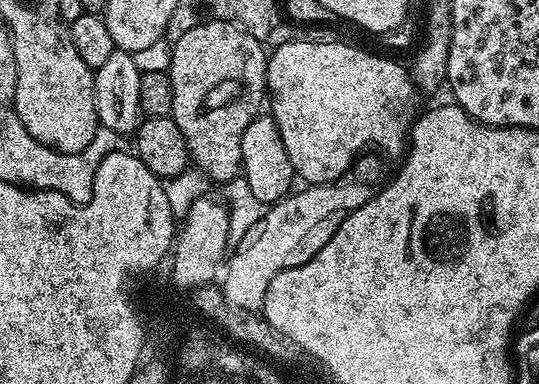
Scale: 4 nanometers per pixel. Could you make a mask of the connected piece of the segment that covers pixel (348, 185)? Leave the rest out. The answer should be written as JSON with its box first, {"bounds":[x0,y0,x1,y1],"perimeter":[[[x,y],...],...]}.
{"bounds":[221,176,377,311],"perimeter":[[[349,176],[337,182],[326,182],[320,186],[307,184],[302,188],[304,190],[296,189],[279,202],[270,203],[263,211],[263,218],[257,220],[249,232],[245,232],[240,242],[234,243],[233,253],[225,262],[221,289],[224,300],[235,310],[262,311],[265,292],[269,292],[273,276],[313,260],[313,256],[317,256],[317,252],[321,252],[321,248],[333,240],[333,232],[337,232],[348,214],[357,212],[357,208],[361,208],[377,193],[369,180]]]}

